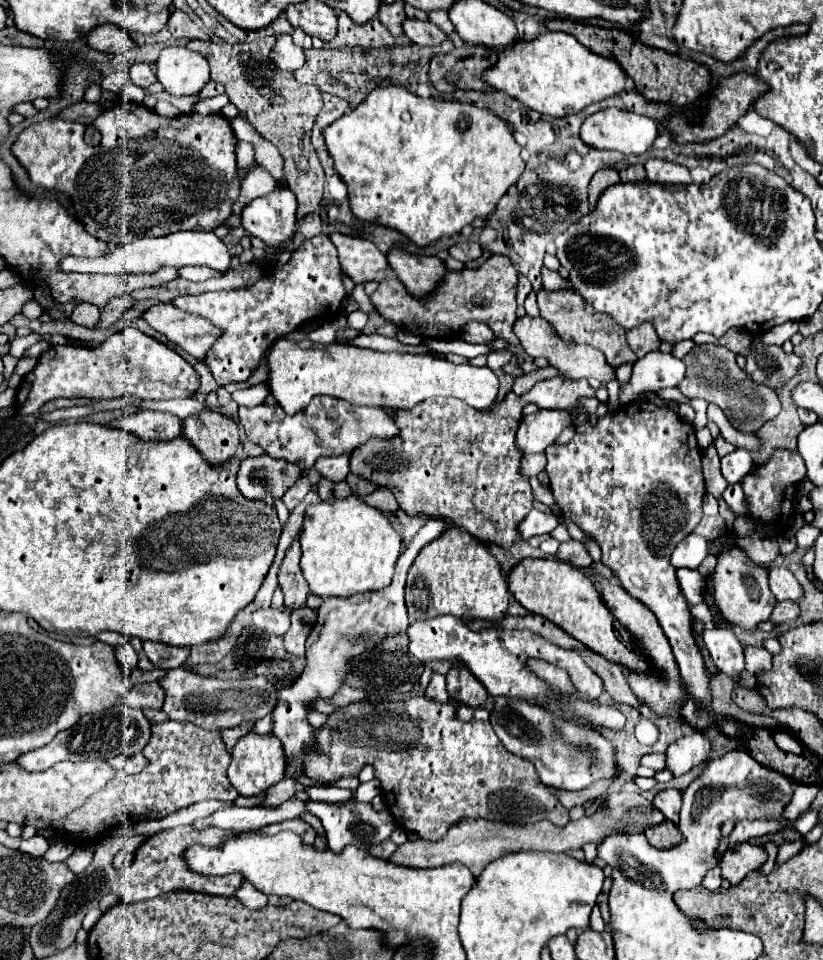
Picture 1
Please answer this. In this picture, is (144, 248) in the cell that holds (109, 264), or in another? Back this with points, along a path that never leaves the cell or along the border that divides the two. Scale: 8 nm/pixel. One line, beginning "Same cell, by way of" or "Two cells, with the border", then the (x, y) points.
Same cell, by way of (126, 255)

